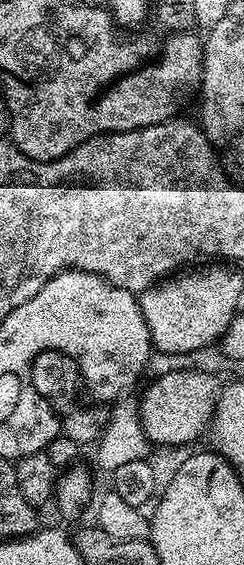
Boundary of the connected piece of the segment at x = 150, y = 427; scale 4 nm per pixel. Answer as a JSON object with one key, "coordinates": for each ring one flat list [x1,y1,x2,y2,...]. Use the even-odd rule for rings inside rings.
{"coordinates":[[192,367,166,370,147,389,139,401,138,417,146,437,152,444,185,445,195,440,212,424,217,400,221,396,222,382,211,373]]}

